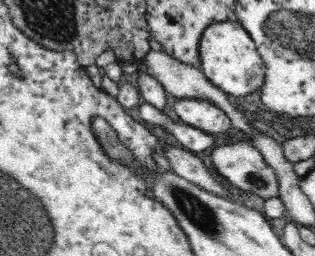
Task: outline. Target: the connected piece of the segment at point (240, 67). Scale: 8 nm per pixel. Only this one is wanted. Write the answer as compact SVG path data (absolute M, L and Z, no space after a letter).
M232 18L210 25L202 32L199 53L200 64L198 66L203 69L201 72L214 87L221 89L228 96L242 99L245 95L258 91L264 83L265 67L256 44L246 29Z

